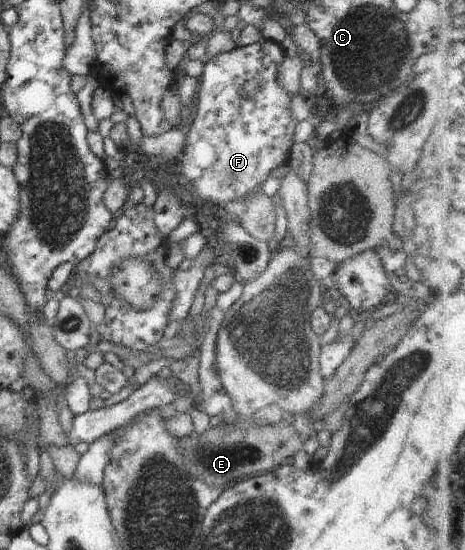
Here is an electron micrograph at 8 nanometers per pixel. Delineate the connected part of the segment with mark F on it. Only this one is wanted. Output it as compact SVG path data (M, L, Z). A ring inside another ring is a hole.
M261 35L254 44L203 58L204 70L198 88L197 115L186 135L184 150L180 155L183 163L178 178L191 181L196 207L206 204L211 207L212 213L212 207L219 205L223 208L226 203L235 199L242 201L246 195L261 189L261 184L271 176L274 169L287 163L291 146L295 143L293 133L298 121L291 119L288 112L294 93L283 89L278 81L277 68L285 57L280 44ZM245 88L252 89L251 99L241 95Z

